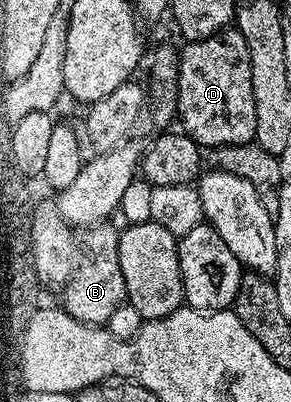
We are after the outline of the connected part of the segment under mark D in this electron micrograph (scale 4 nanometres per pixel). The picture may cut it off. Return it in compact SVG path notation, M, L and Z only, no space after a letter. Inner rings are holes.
M228 29L218 31L213 37L205 37L196 43L187 43L184 51L178 52L179 57L179 96L175 102L177 108L178 122L183 122L182 130L190 135L200 148L210 149L220 147L221 145L241 145L242 143L250 143L254 140L255 130L257 129L257 109L253 101L253 73L249 69L249 45L245 45L245 37L238 29Z

